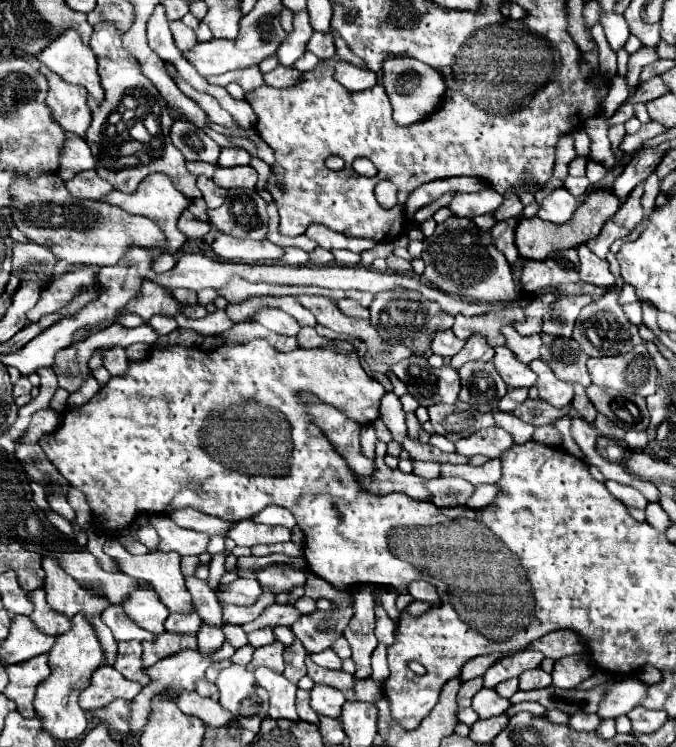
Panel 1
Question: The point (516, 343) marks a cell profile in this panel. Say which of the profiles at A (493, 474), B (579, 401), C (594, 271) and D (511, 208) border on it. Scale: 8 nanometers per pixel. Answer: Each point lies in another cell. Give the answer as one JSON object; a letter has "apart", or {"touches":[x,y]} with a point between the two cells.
{"A":"apart","B":"apart","C":"apart","D":"apart"}

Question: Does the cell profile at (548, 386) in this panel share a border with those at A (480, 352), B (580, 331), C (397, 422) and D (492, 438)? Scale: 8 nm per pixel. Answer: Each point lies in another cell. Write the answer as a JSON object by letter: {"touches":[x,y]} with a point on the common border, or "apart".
{"A":"apart","B":"apart","C":"apart","D":"apart"}

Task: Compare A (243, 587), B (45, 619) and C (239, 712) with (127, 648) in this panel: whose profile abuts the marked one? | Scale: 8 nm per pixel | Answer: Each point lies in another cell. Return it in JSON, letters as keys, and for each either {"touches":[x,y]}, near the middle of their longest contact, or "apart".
{"A":"apart","B":"apart","C":"apart"}

